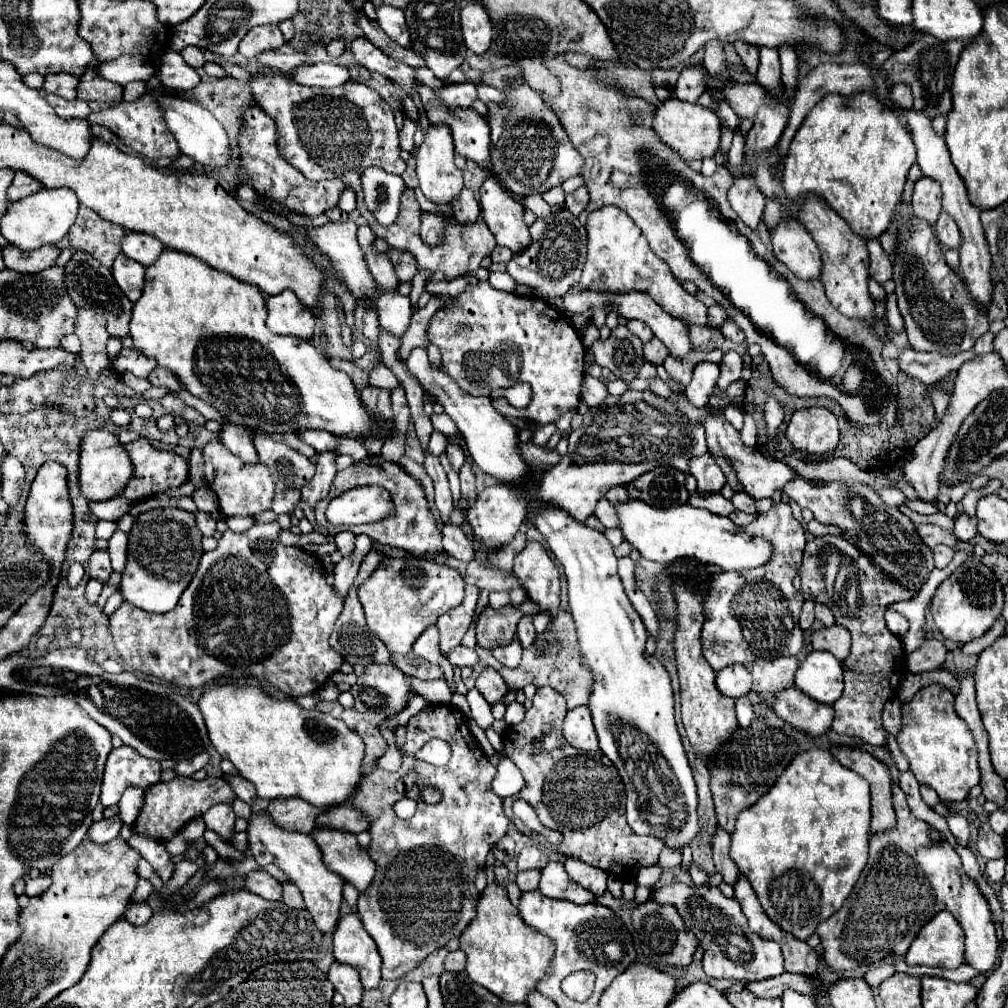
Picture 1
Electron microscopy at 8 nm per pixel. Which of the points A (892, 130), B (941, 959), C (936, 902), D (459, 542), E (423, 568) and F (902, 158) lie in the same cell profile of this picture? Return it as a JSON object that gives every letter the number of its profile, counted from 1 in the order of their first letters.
{"A":1,"B":2,"C":3,"D":4,"E":5,"F":1}

